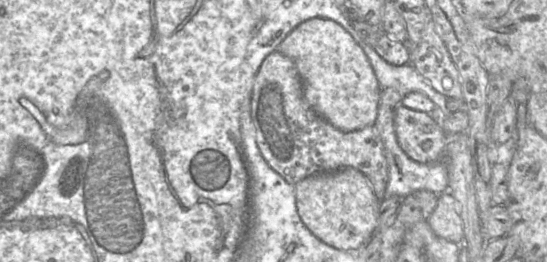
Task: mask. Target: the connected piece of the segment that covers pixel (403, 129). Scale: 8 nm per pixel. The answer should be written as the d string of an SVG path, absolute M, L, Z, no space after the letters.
M398 105L393 115L398 144L412 160L433 163L441 158L446 148L446 133L429 113Z

